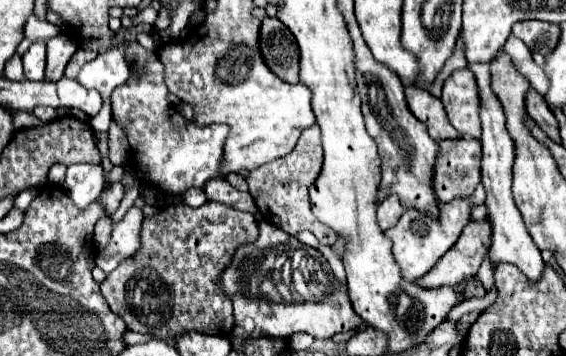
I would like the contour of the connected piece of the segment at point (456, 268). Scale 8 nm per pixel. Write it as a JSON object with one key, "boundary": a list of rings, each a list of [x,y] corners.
{"boundary":[[[470,221],[466,229],[462,229],[460,239],[456,241],[454,249],[434,265],[422,281],[416,281],[420,287],[442,287],[442,285],[456,285],[464,277],[474,277],[490,249],[492,227],[490,221]]]}

